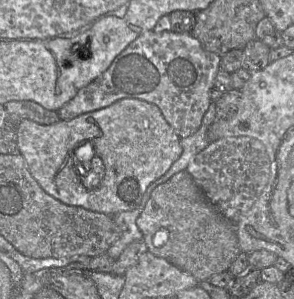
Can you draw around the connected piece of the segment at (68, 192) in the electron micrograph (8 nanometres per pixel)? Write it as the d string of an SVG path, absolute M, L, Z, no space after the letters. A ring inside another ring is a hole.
M123 98L108 107L70 120L60 119L50 125L24 119L17 128L17 146L31 175L46 193L66 205L109 216L137 208L147 187L164 175L182 154L180 137L165 120L160 109L153 103L137 98ZM89 170L97 174L93 181L84 176Z

